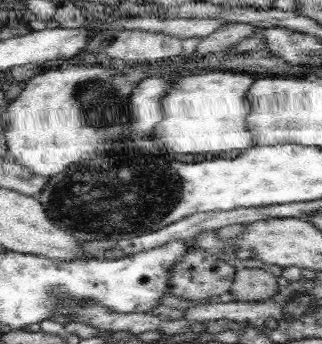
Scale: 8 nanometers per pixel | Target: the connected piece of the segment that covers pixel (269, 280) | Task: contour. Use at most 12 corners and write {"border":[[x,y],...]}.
{"border":[[265,269],[236,271],[234,300],[261,301],[276,293],[277,279]]}

